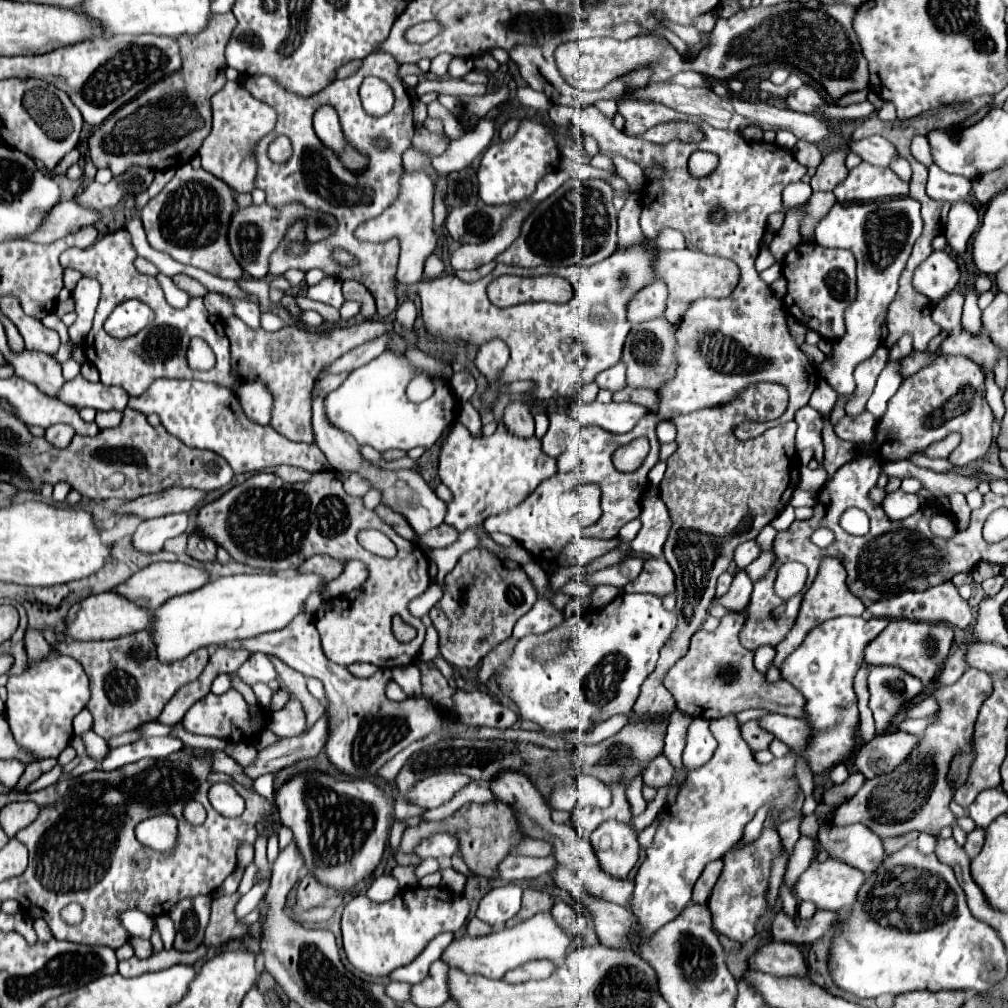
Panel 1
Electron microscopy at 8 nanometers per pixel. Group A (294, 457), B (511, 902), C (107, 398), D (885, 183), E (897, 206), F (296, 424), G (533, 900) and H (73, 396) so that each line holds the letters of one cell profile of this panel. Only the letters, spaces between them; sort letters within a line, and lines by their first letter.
A
B
C H
D
E
F
G

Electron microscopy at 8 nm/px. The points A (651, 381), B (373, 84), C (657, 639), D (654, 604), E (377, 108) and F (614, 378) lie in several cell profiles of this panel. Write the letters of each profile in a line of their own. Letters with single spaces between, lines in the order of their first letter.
A
B E
C D
F

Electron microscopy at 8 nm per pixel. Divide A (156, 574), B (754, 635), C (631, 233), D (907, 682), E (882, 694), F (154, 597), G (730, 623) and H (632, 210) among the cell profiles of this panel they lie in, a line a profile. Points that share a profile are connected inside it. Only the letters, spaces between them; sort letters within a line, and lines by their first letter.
A F
B
C H
D E
G

